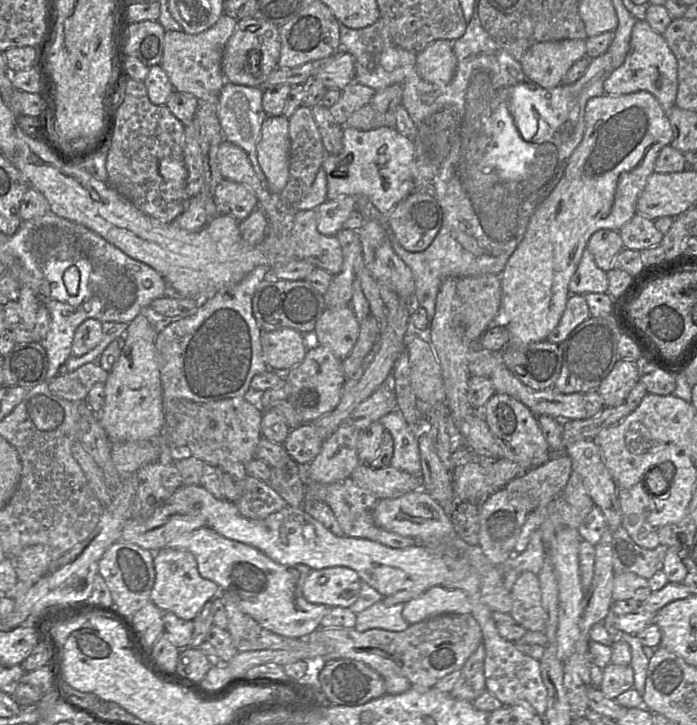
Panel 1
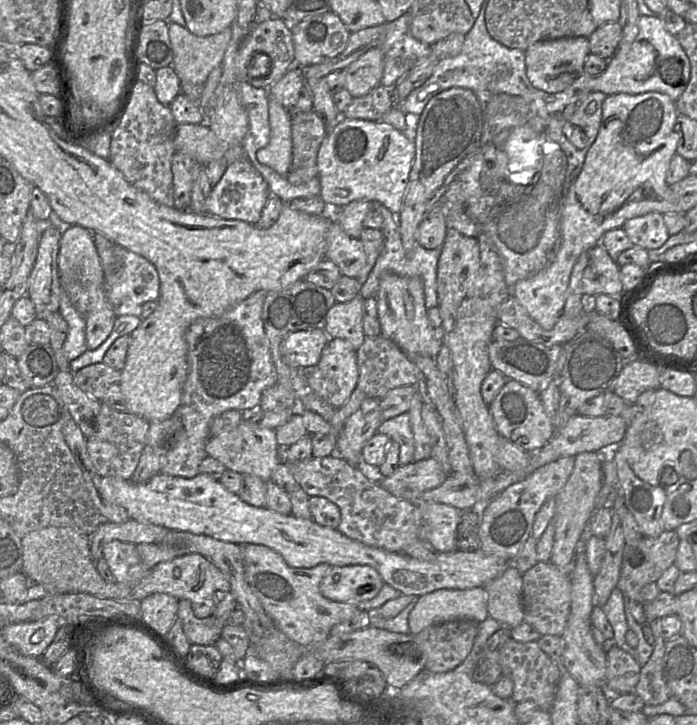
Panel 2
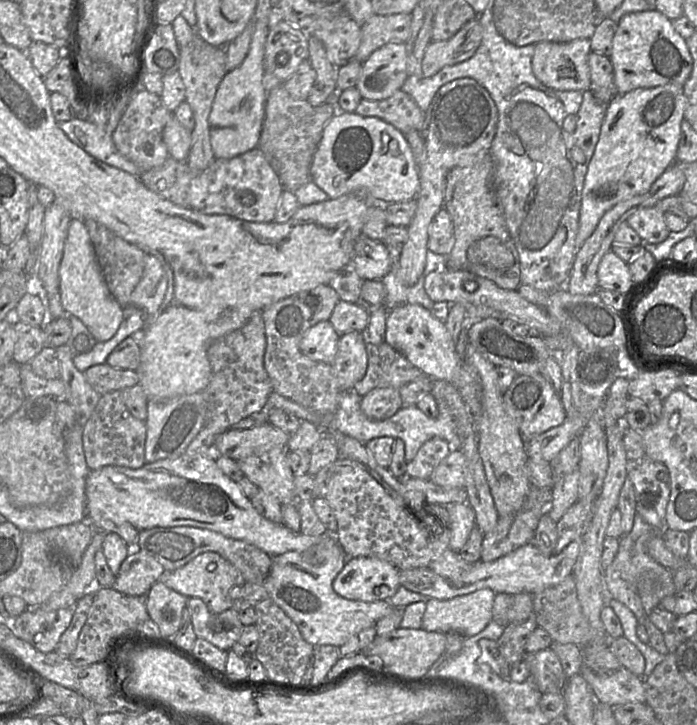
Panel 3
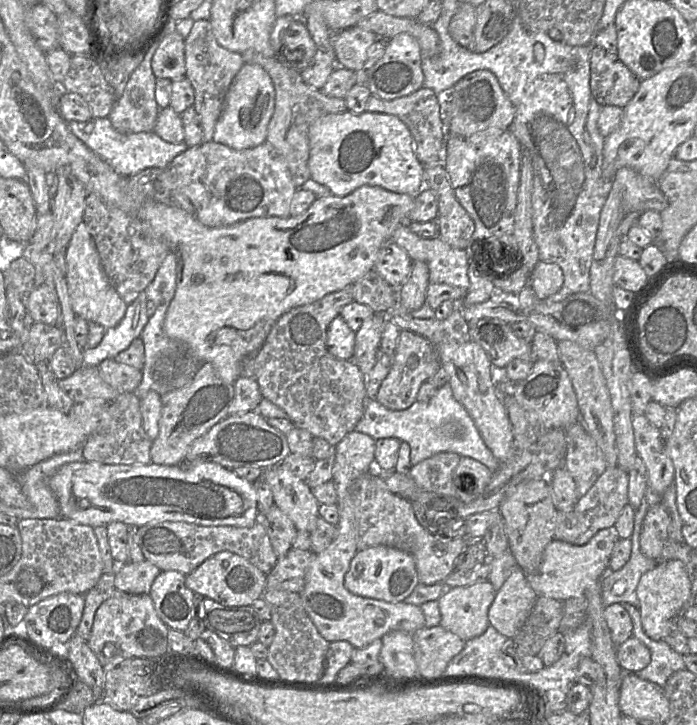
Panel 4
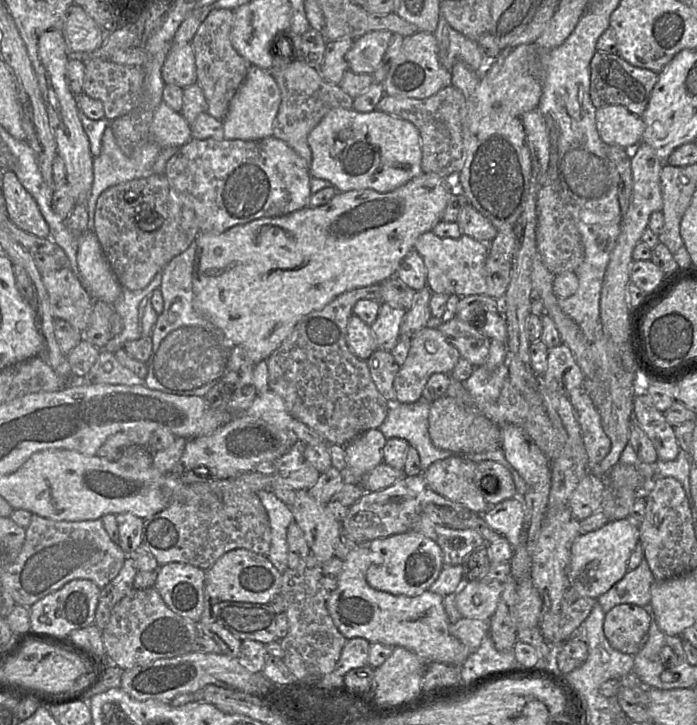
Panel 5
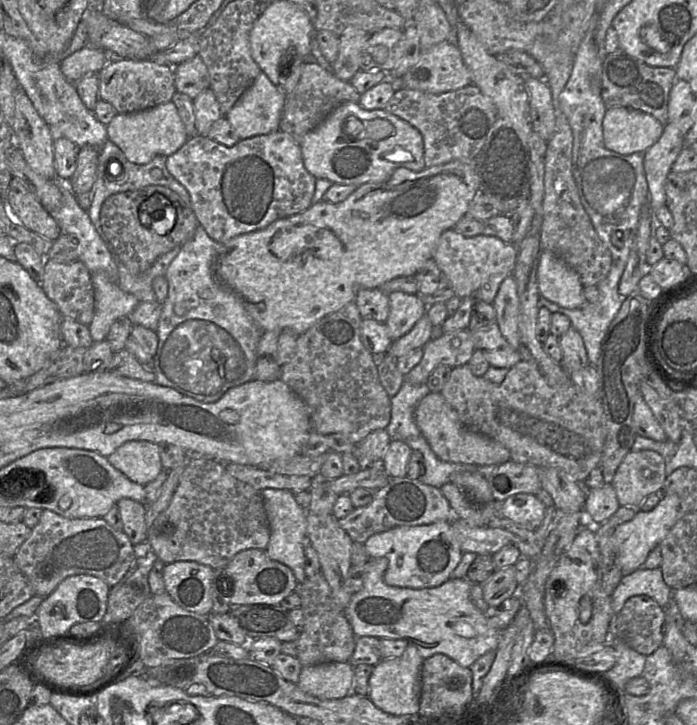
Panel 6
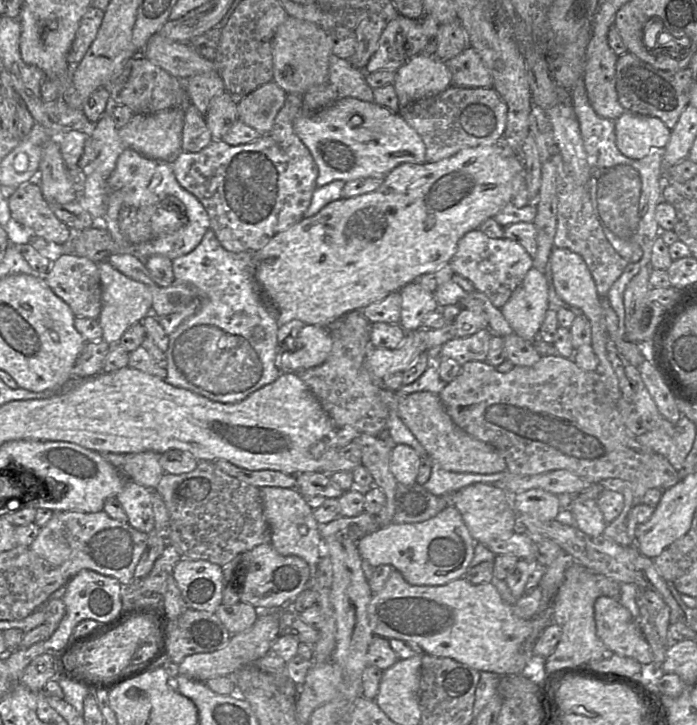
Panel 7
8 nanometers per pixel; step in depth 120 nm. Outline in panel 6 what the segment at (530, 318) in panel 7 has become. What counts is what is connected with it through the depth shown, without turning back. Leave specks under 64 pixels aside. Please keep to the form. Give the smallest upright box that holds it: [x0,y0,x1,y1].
[491,275,520,349]

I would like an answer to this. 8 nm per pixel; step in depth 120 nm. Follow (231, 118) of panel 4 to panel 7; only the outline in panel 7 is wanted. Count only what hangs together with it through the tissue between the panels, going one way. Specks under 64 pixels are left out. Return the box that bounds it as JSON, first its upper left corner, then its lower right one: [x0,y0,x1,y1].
[238,81,286,135]

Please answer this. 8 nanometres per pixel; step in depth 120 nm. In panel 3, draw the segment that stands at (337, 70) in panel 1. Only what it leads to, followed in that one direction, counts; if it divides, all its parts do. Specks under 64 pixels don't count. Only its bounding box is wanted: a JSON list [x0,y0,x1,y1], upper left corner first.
[355,42,408,100]

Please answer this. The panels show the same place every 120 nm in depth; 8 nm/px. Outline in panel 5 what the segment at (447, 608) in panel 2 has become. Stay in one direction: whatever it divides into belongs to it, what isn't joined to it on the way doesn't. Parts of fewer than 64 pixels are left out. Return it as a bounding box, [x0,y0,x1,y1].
[455,579,503,620]

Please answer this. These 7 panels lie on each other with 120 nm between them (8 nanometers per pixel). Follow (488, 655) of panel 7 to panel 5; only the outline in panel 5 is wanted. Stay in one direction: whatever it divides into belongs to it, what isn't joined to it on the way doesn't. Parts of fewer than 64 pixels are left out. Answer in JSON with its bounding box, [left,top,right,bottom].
[326,545,470,666]

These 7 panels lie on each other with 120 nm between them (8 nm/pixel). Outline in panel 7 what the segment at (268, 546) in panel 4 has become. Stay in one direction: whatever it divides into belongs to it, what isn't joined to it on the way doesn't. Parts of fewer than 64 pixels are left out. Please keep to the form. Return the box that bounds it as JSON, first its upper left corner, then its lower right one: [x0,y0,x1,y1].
[154,460,271,566]

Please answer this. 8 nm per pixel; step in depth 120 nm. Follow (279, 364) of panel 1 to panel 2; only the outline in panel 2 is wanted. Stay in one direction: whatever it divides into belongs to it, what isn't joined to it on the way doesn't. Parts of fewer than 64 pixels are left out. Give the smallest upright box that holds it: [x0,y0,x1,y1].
[281,329,329,367]

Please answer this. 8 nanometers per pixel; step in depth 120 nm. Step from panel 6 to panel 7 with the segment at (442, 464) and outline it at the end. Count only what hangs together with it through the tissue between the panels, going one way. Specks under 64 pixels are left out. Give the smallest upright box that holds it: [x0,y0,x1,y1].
[423,460,507,496]

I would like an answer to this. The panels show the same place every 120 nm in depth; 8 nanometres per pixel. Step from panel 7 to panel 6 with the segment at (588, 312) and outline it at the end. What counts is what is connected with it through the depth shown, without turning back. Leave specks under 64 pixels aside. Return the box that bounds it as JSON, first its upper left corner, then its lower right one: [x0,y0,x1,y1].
[537,250,586,308]

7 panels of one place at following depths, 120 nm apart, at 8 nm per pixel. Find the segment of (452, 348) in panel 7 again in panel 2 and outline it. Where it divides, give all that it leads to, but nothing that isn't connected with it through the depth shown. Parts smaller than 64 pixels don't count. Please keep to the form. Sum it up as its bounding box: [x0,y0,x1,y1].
[332,397,382,465]

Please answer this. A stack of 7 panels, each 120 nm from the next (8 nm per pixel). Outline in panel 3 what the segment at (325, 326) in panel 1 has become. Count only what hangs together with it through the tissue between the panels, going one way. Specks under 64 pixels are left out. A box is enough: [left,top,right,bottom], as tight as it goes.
[328,300,369,336]

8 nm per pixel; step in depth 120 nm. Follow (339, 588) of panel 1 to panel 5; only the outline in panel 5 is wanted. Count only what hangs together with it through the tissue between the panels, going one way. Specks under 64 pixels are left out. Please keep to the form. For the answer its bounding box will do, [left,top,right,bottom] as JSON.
[366,531,443,597]

